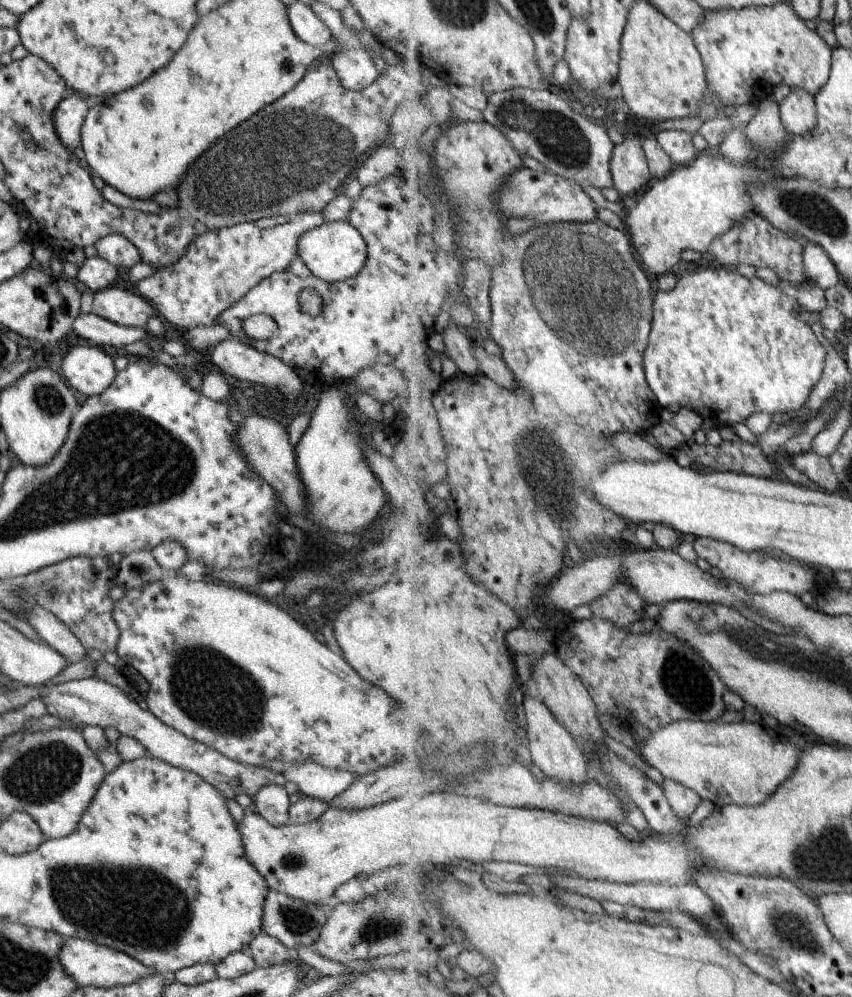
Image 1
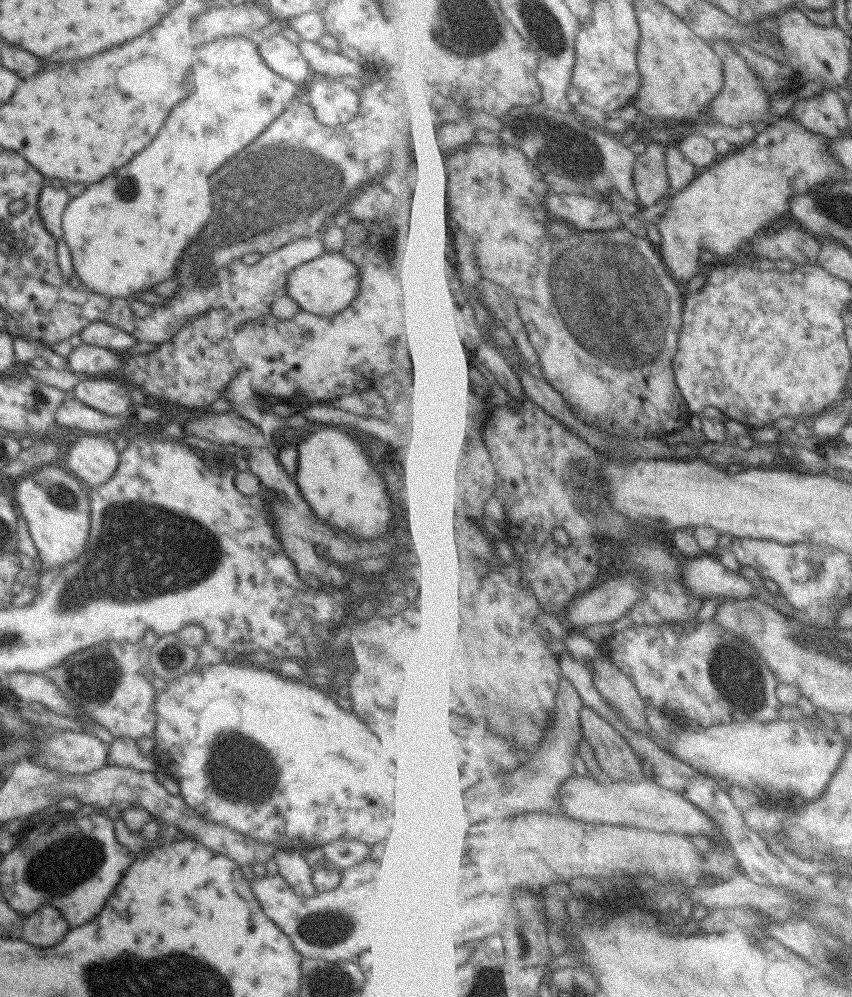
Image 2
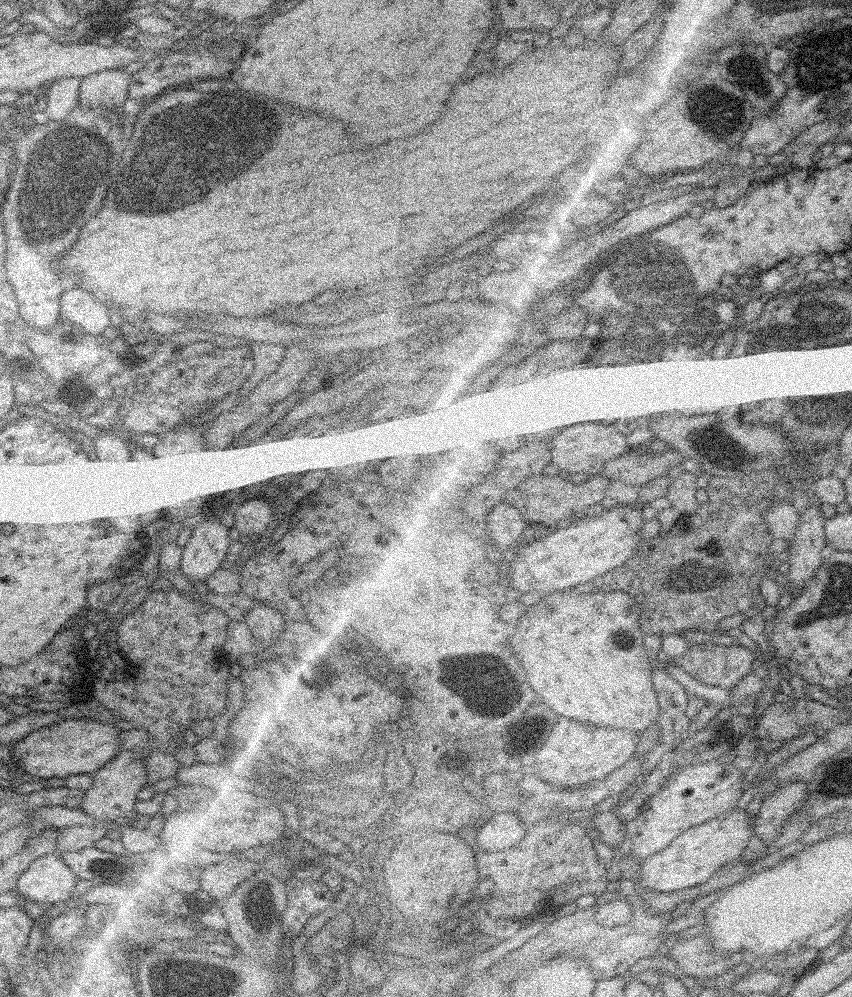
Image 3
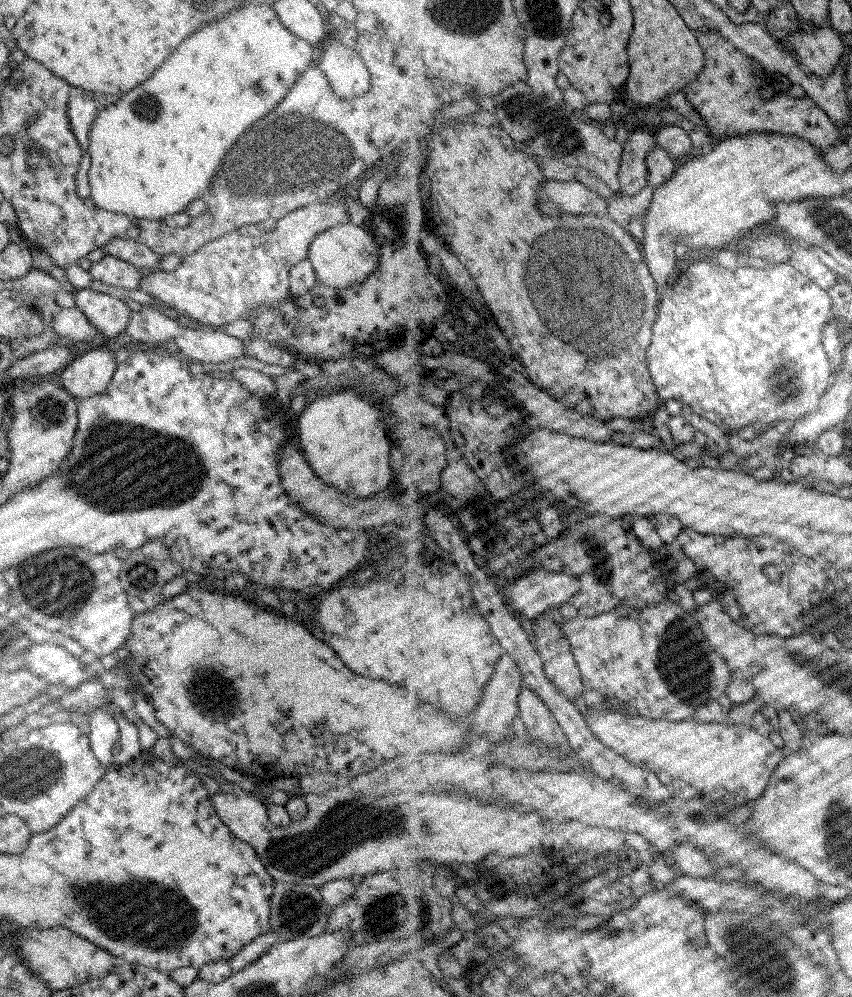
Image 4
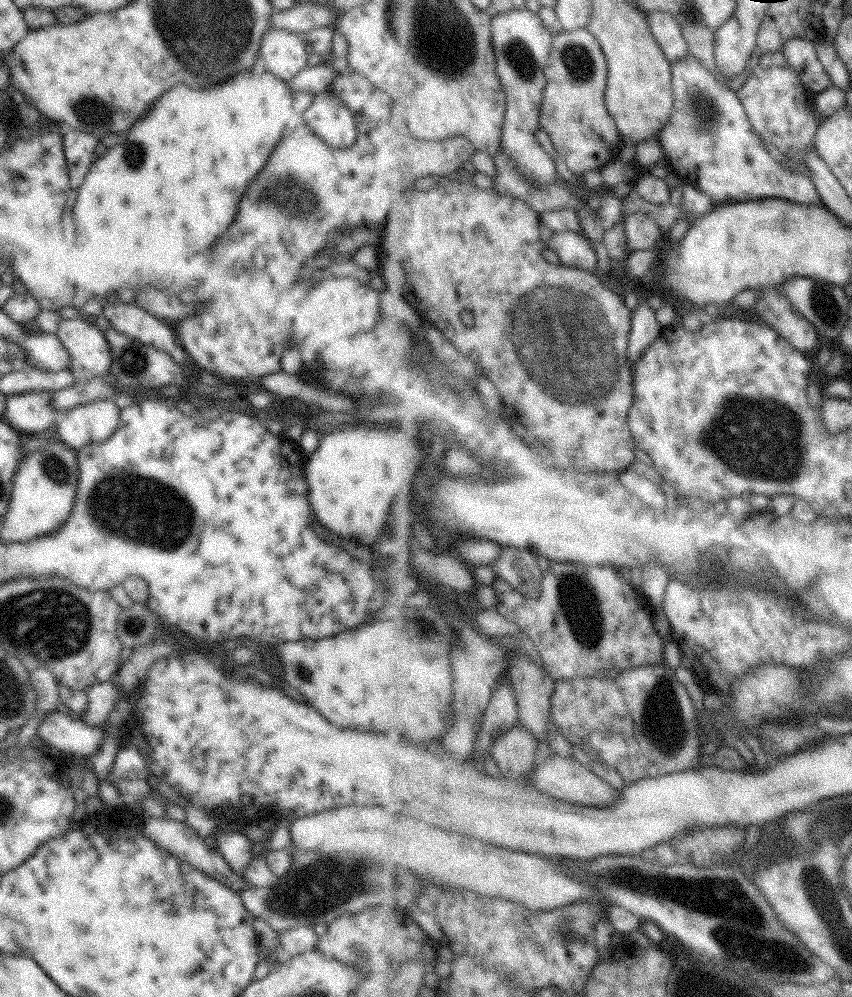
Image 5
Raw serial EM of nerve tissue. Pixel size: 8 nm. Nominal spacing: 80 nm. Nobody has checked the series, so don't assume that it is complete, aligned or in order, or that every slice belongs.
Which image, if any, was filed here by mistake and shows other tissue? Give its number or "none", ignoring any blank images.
3

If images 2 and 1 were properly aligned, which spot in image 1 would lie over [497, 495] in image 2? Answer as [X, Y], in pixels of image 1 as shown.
[452, 473]

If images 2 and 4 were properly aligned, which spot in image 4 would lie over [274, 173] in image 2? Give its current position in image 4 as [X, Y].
[291, 137]

